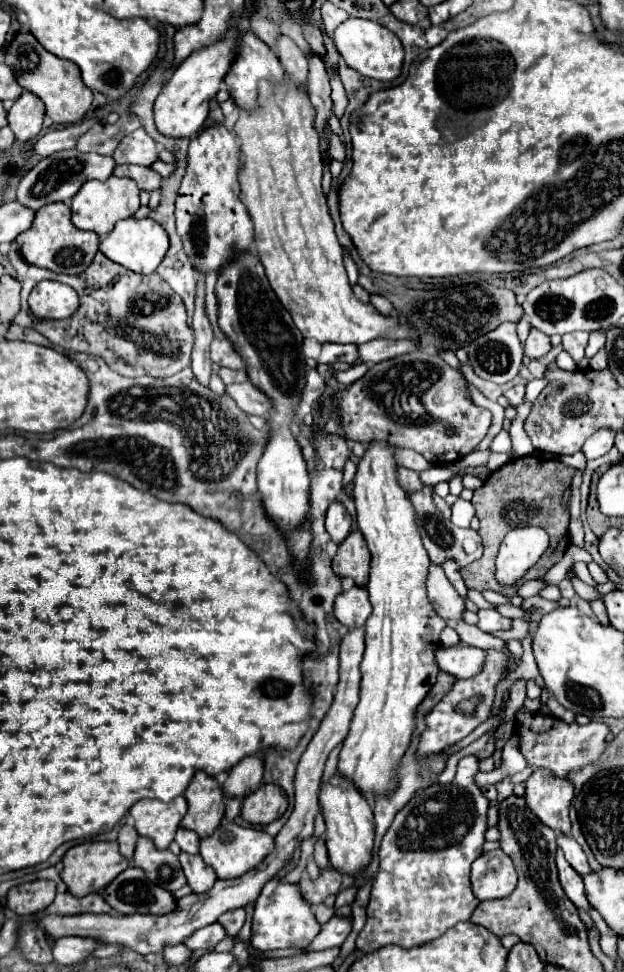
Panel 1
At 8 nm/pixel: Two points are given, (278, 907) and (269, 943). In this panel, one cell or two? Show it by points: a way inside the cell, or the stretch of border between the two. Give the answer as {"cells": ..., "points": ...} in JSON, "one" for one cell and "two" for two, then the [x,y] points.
{"cells":"one","points":[[278,927]]}

